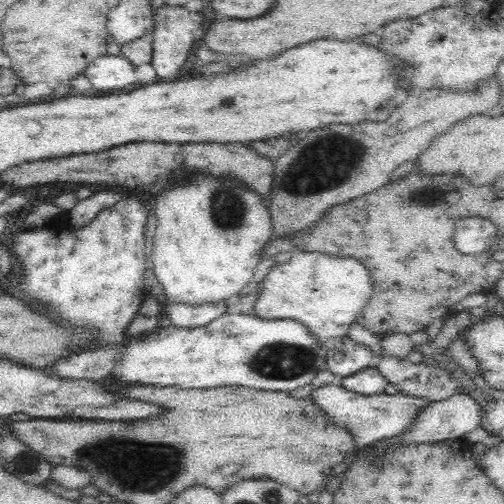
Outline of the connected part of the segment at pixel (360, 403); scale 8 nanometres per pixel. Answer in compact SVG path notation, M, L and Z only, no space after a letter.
M338 381L316 387L311 392L310 398L328 414L332 423L351 433L356 449L369 446L380 439L389 439L406 433L419 410L431 403L431 400L425 398L406 396L400 393L395 395L380 393L370 396L356 394L346 390Z

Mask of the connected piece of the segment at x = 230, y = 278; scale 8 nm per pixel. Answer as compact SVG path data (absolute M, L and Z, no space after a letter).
M194 174L193 179L177 183L152 197L152 205L158 222L153 246L148 252L154 263L153 271L164 289L164 301L170 303L218 304L239 294L253 281L254 268L264 257L264 245L275 236L268 203L231 176Z

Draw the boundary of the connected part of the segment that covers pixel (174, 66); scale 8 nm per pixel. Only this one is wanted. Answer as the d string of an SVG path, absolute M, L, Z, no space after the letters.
M162 6L156 8L153 16L153 31L149 37L153 44L151 64L156 71L156 76L162 81L171 81L176 74L194 44L195 38L200 34L204 22L204 15L200 11L188 11L184 6Z

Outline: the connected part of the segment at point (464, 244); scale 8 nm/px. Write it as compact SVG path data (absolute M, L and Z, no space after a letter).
M464 216L456 222L453 242L462 254L489 252L497 241L497 228L488 219L480 216Z

